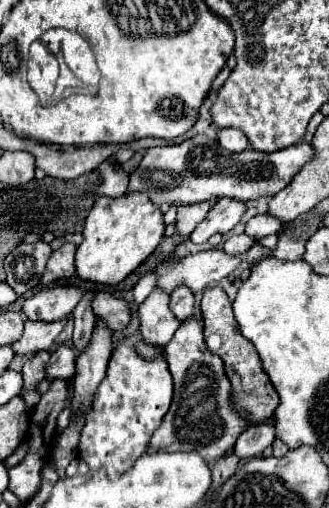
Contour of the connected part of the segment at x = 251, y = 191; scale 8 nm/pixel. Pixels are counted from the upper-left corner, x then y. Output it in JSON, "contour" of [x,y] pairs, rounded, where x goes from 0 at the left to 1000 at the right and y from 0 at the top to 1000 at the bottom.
{"contour":[[[593,268],[532,287],[453,291],[435,307],[422,331],[398,343],[392,370],[380,382],[441,378],[471,406],[489,402],[611,402],[666,390],[708,394],[769,394],[793,386],[830,386],[860,374],[891,346],[933,323],[951,307],[951,291],[933,280],[891,283],[854,299],[775,299],[769,291],[733,303],[684,295],[660,276],[629,268]]]}

